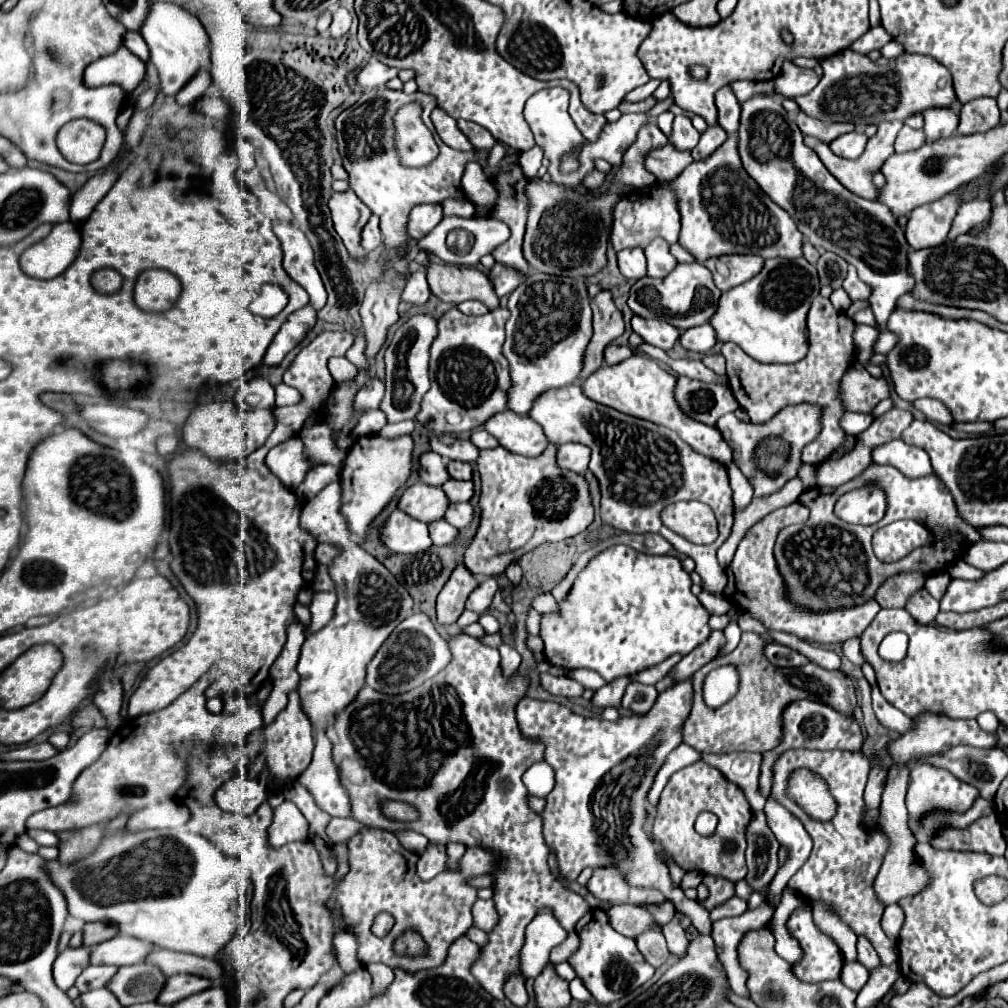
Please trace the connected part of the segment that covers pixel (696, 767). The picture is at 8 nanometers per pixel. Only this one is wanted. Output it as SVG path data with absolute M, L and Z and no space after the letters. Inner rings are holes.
M697 760L695 764L675 772L669 778L657 804L657 816L653 822L651 838L657 844L657 856L673 858L673 862L683 870L697 870L709 876L743 876L745 878L747 874L745 832L751 822L751 816L753 814L743 796L743 790L731 780L723 778L723 774L717 768L705 764L703 760ZM703 810L709 810L719 818L717 830L711 836L701 836L693 828L699 812ZM725 842L735 842L737 850L725 852L723 850Z

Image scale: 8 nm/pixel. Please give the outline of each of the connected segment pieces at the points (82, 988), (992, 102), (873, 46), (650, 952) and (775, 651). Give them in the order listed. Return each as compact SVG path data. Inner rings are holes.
M87 966L79 974L75 986L81 994L89 992L89 990L95 990L95 988L103 988L115 972L117 972L117 966Z
M975 98L963 104L959 112L959 134L987 132L999 124L999 108L995 98Z
M877 26L877 28L869 28L855 44L851 44L851 50L859 52L859 54L867 54L867 52L879 50L881 46L885 46L889 41L891 41L891 38L883 30L883 26Z
M659 924L653 930L645 930L643 934L639 934L639 950L645 956L645 960L655 968L659 968L669 958L665 936Z
M777 642L767 644L765 656L767 656L767 660L769 660L771 664L777 664L777 666L803 666L803 664L809 662L803 654L791 650L791 648L787 648L787 646L781 646L781 644L777 644Z

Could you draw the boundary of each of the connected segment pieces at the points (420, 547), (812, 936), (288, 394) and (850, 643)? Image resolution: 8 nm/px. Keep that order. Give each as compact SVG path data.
M393 510L387 516L387 520L381 526L379 540L391 552L401 552L401 554L423 552L433 544L429 538L427 524L415 520L413 516L407 516L401 510Z
M803 904L801 908L797 908L789 920L787 920L787 930L793 938L799 940L799 946L803 950L803 958L799 962L793 964L793 974L801 980L801 982L809 982L809 984L817 984L817 982L825 982L825 980L835 980L843 968L843 956L837 944L833 944L831 936L823 934L817 924L813 922L811 916L811 908L809 904Z
M279 384L275 388L275 392L277 392L277 406L295 406L295 404L299 404L303 400L301 392L287 386L287 384Z
M849 638L849 640L845 640L843 644L841 644L841 650L843 650L843 654L853 662L853 664L863 664L865 662L865 658L861 656L861 650L859 650L859 638Z

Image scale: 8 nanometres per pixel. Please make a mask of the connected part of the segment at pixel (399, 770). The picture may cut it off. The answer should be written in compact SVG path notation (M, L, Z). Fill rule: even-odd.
M461 632L449 640L449 650L453 654L451 662L437 676L411 692L387 696L385 692L377 692L365 684L355 700L335 718L333 728L337 734L337 744L333 746L333 762L339 770L339 780L349 794L349 816L353 820L389 832L413 830L437 846L459 842L467 848L483 846L495 854L495 866L489 876L493 878L491 888L499 922L491 932L487 932L487 944L473 962L471 974L477 978L483 990L487 990L493 998L503 1000L503 982L511 972L519 972L519 948L523 946L525 926L531 922L531 916L535 916L543 904L551 904L555 908L555 916L559 916L559 922L569 932L591 908L579 894L567 892L551 876L547 866L549 850L543 840L543 818L529 808L529 792L521 782L525 768L543 756L543 746L525 740L515 720L515 704L525 696L529 680L521 674L505 680L499 668L497 648L485 646L481 638ZM385 798L415 804L421 812L419 820L409 824L389 824L389 820L379 812L379 802Z

